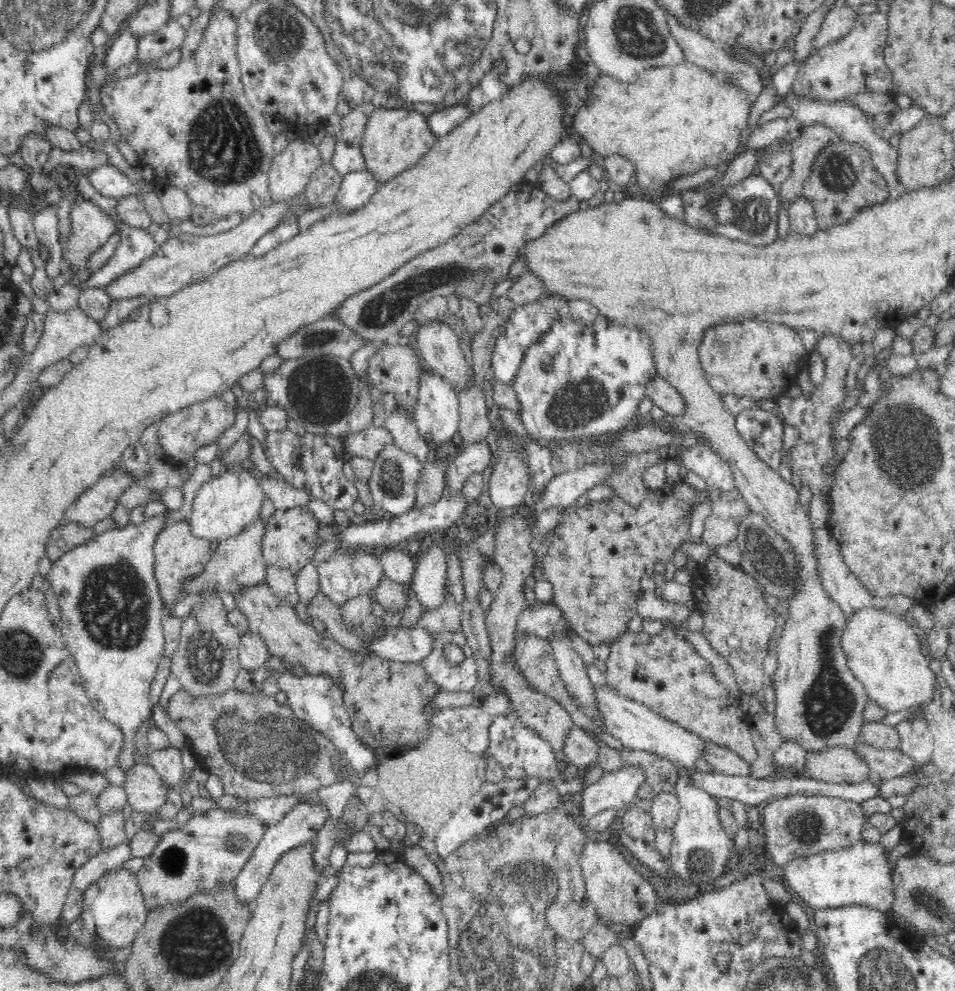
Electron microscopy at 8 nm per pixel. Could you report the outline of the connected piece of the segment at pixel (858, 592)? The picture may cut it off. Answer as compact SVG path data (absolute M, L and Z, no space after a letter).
M828 527L816 528L814 533L814 553L818 559L818 574L822 587L834 602L852 616L862 608L872 607L876 599L863 586L859 578L844 562L840 545L831 535Z

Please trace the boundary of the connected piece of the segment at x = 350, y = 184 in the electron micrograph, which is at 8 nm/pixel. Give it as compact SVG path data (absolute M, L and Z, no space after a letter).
M364 169L349 172L342 176L340 190L336 196L337 211L360 209L382 184L374 177L374 173Z

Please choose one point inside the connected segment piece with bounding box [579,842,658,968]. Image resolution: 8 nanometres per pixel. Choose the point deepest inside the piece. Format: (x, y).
(621, 895)

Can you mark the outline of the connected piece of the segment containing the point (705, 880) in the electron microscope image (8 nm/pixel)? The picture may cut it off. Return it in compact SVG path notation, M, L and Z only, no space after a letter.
M679 777L677 786L675 787L674 794L678 796L680 802L679 815L673 825L673 839L671 842L669 865L672 872L682 880L699 884L701 887L711 887L715 878L726 875L733 868L739 868L739 865L735 867L734 864L730 864L730 858L732 850L734 848L734 839L730 839L724 827L720 824L720 817L718 817L718 804L716 797L705 792L702 788L695 786L688 777Z

